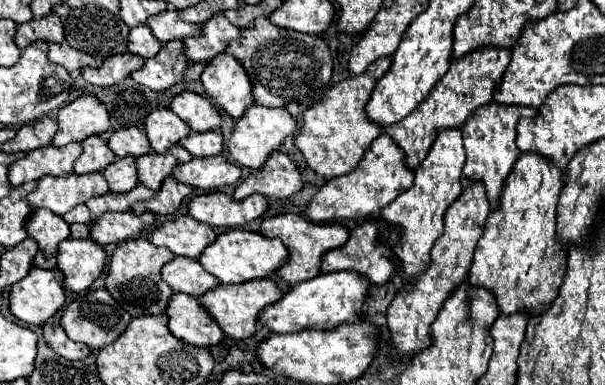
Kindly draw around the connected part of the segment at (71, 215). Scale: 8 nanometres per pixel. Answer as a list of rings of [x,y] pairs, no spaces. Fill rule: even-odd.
[[[78,205],[64,215],[64,221],[68,221],[68,223],[88,223],[88,221],[92,221],[92,215],[90,215],[86,205]]]

